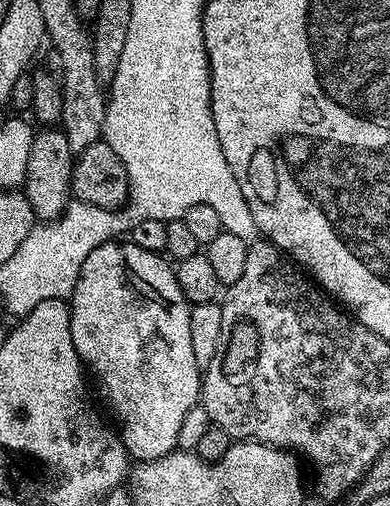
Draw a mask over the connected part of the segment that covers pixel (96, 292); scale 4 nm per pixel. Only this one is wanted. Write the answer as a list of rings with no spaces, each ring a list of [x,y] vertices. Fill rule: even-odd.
[[[129,241],[102,243],[100,247],[93,249],[93,253],[89,253],[89,257],[85,258],[74,291],[69,296],[69,306],[73,345],[77,349],[80,359],[89,368],[90,374],[92,371],[99,378],[99,383],[103,386],[103,391],[107,394],[107,399],[111,402],[116,417],[119,418],[117,434],[122,439],[123,448],[126,449],[128,456],[135,461],[146,461],[165,457],[169,452],[176,450],[179,447],[181,421],[189,413],[189,409],[196,407],[201,399],[201,369],[197,365],[197,361],[193,361],[193,344],[189,337],[189,317],[192,304],[188,303],[181,293],[181,285],[177,285],[174,266],[163,255],[149,253],[149,249],[137,249],[137,245],[133,245]]]

